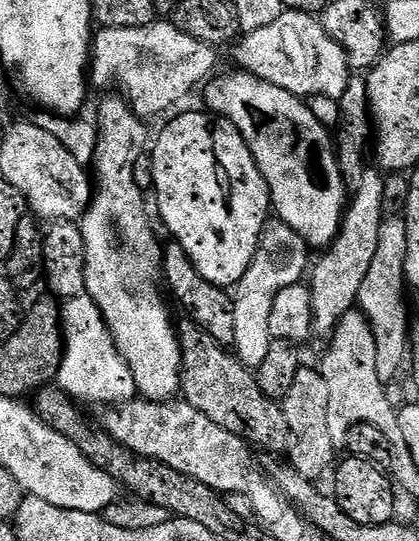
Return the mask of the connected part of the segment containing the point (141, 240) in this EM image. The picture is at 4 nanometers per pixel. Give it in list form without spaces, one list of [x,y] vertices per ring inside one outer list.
[[[123,98],[120,99],[104,99],[100,103],[100,119],[98,118],[98,130],[96,132],[96,158],[94,160],[94,194],[91,203],[88,205],[88,210],[84,212],[83,219],[79,220],[82,241],[86,241],[86,293],[92,298],[94,305],[98,305],[98,309],[110,329],[112,339],[116,342],[118,353],[122,353],[122,357],[130,365],[130,373],[134,373],[137,392],[143,398],[152,399],[155,403],[162,403],[175,400],[181,394],[180,373],[184,365],[184,350],[180,347],[177,324],[175,322],[172,324],[172,319],[168,316],[168,307],[164,304],[163,297],[160,296],[160,283],[162,287],[162,276],[166,271],[164,265],[165,248],[163,246],[160,247],[160,239],[156,236],[156,231],[152,228],[151,221],[148,220],[148,207],[144,204],[144,191],[140,188],[139,181],[136,180],[136,166],[139,165],[140,158],[143,155],[145,158],[146,152],[150,147],[148,127],[144,124],[147,122],[137,115]]]

